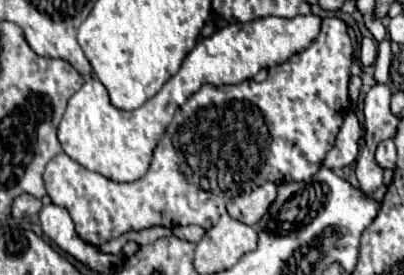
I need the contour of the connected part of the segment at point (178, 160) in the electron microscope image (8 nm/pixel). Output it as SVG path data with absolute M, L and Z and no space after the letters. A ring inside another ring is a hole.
M327 17L327 19L323 19L323 23L321 23L321 33L317 35L317 39L313 39L307 49L295 53L289 61L271 67L271 69L269 69L269 77L267 77L265 81L257 83L257 81L253 81L253 79L247 79L247 81L243 81L243 83L239 83L239 85L223 85L223 87L203 85L197 93L193 93L193 95L187 99L187 103L179 109L179 115L175 115L175 119L173 119L173 123L167 127L163 139L161 139L159 145L155 147L155 155L153 155L151 167L149 167L149 171L147 171L145 177L141 177L141 179L137 179L137 181L133 181L133 183L115 183L115 181L105 179L103 175L95 173L95 171L85 169L83 165L79 165L77 161L73 161L73 159L67 157L65 153L59 153L55 159L51 159L51 163L45 167L45 173L43 173L43 181L45 181L47 195L51 197L51 201L53 201L55 205L59 205L59 207L63 207L63 209L69 211L69 215L71 215L71 219L73 219L73 223L75 223L77 235L79 235L85 243L95 245L95 247L99 247L99 245L103 245L103 243L107 243L107 241L111 241L111 239L115 239L115 237L119 237L119 235L123 235L123 233L127 233L127 231L141 231L141 229L149 229L149 227L157 227L157 225L161 225L161 227L171 227L171 229L173 229L173 227L179 227L179 225L199 225L199 227L203 227L203 229L211 229L211 227L217 223L219 215L221 215L219 211L221 211L221 209L227 205L227 201L231 201L233 197L251 193L253 187L259 187L259 185L263 185L263 183L267 183L267 181L273 181L273 183L307 181L307 179L311 179L311 177L319 171L319 167L321 167L321 163L323 163L327 151L329 151L329 149L333 147L333 143L335 143L335 135L337 135L337 131L339 131L339 127L341 127L341 123L343 123L343 117L345 117L345 113L349 111L347 85L349 85L349 67L351 67L351 61L353 61L353 45L351 45L351 39L349 39L349 35L347 35L345 23L343 23L341 19L337 19L337 17Z

